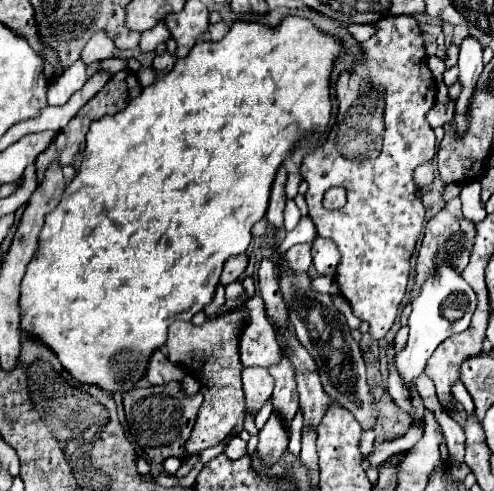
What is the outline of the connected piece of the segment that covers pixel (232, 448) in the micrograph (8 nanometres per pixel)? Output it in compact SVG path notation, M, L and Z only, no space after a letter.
M237 436L237 438L233 438L233 440L225 446L225 450L223 450L223 454L225 454L225 456L229 456L231 460L237 460L237 458L245 456L245 452L247 452L247 442L245 442L245 440L241 440L239 436Z

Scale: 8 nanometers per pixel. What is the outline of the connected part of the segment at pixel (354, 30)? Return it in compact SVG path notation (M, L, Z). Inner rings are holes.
M349 24L349 26L345 26L345 28L347 28L347 32L349 32L357 42L363 42L363 40L367 40L369 36L373 36L373 34L375 34L375 28L373 28L371 24L365 24L365 26Z

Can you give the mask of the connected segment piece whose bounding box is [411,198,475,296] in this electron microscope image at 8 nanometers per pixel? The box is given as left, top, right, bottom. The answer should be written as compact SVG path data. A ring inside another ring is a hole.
M453 198L449 200L441 212L437 212L429 222L427 222L427 228L425 228L425 238L423 238L423 244L421 244L421 250L419 250L419 258L417 258L417 280L415 280L415 286L413 286L413 292L411 296L417 296L419 288L421 288L421 282L429 276L431 270L435 270L441 262L449 262L453 266L457 266L459 270L463 270L467 266L467 260L469 260L469 252L473 248L473 238L475 238L475 224L471 224L469 220L463 218L461 214L461 200L459 198Z

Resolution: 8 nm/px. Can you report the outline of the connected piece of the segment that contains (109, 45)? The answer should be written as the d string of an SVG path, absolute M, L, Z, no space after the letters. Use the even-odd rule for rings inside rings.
M97 34L97 36L93 36L93 38L87 42L87 46L83 48L83 52L81 52L81 62L89 66L91 62L101 62L101 60L111 58L113 52L115 52L115 44L113 44L113 42L107 42L103 34Z

